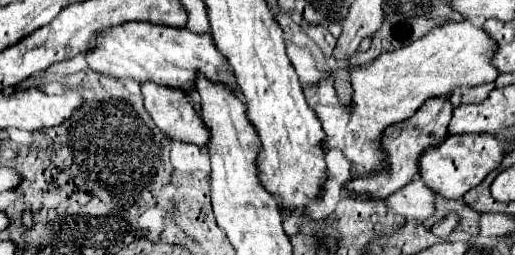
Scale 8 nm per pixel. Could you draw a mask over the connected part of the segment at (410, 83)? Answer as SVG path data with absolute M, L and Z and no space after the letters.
M470 21L446 23L402 49L382 53L366 67L354 67L350 71L354 103L348 105L348 109L340 105L332 87L332 77L320 81L314 89L304 89L308 105L318 113L326 131L324 149L338 147L346 159L368 175L372 169L380 167L380 137L386 127L410 119L410 115L414 115L430 97L446 97L456 87L492 83L498 77L498 69L490 65L494 51L496 47L486 31Z

